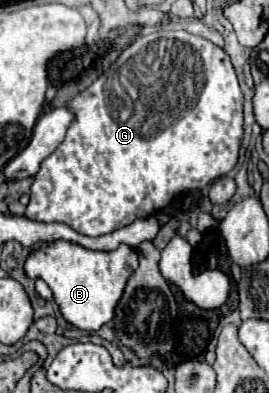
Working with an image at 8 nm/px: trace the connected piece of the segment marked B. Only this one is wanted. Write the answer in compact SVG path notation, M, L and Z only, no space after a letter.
M63 240L49 242L25 264L27 274L31 274L33 278L43 278L47 282L61 310L61 316L69 324L85 332L97 332L103 324L113 320L117 302L135 268L137 252L129 246L119 246L111 252L93 252Z

